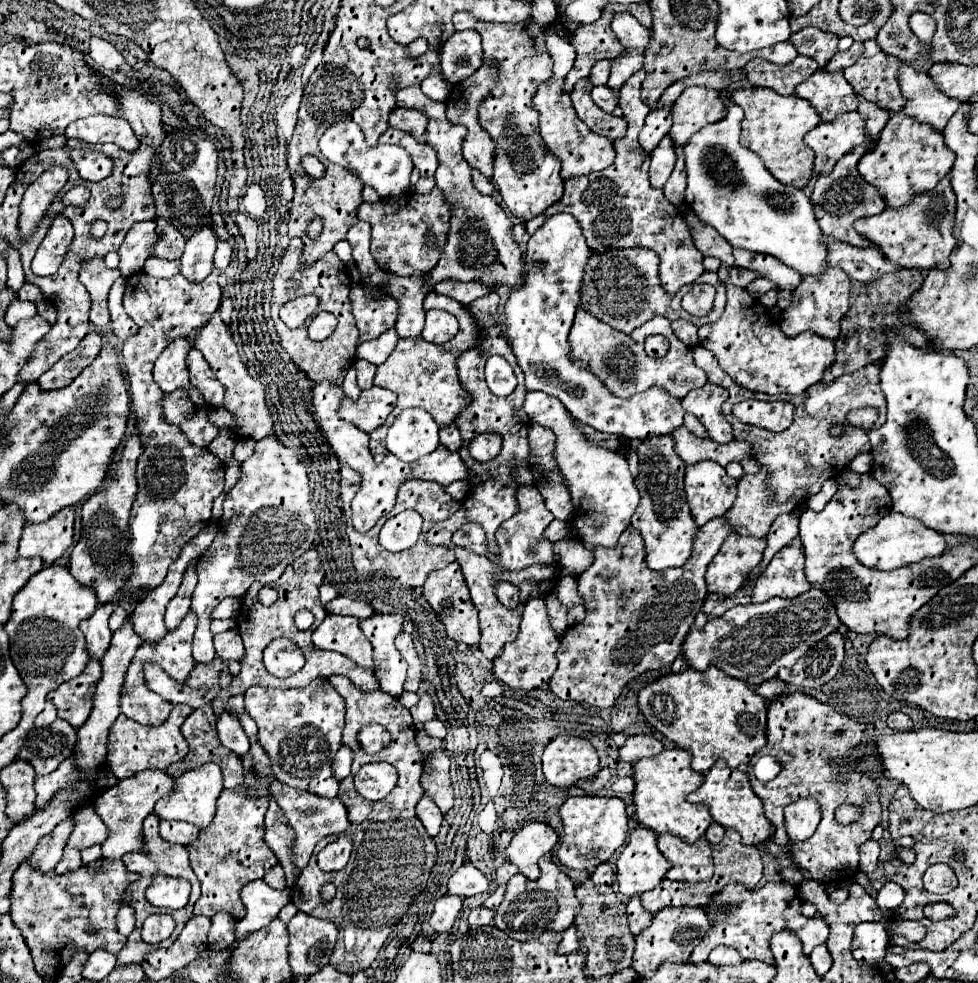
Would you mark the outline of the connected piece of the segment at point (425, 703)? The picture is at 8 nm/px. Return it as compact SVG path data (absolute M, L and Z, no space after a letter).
M429 694L421 696L421 700L411 708L411 716L413 716L413 722L417 726L435 718L435 708L433 708L433 702L431 702Z

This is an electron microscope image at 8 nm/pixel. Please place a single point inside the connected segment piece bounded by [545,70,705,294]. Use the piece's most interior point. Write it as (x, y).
(616, 208)

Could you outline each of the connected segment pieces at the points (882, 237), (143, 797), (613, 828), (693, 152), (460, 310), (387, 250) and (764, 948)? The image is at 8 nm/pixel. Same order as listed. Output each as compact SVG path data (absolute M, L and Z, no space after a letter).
M943 178L933 192L917 196L911 204L901 208L885 208L881 214L871 218L859 218L855 222L855 230L869 238L881 252L897 262L901 268L947 268L949 254L955 246L953 238L955 224L955 194L949 178Z
M153 770L153 772L139 772L131 778L119 780L113 788L107 788L97 800L95 800L95 812L101 816L105 826L109 828L109 838L101 844L103 856L107 860L121 860L127 852L147 852L145 840L143 840L143 820L153 814L153 806L157 800L167 798L171 792L175 792L175 780L165 770Z
M571 796L563 802L559 816L563 820L563 838L557 850L557 856L563 866L573 870L591 872L601 862L607 862L609 856L625 842L627 836L627 812L621 798L605 796Z
M721 100L727 108L727 116L711 126L701 128L687 144L685 144L685 168L687 168L687 190L685 190L685 202L691 206L691 210L697 214L697 218L705 224L715 228L733 248L743 248L749 252L761 252L779 258L785 266L799 272L803 278L819 274L825 274L829 270L829 250L823 242L823 232L815 220L811 200L805 190L785 186L777 178L771 176L771 172L763 166L761 158L755 156L749 148L743 148L739 144L741 136L741 120L743 120L743 108L733 104L731 100Z
M429 292L425 296L423 308L441 308L441 310L451 312L459 320L459 332L455 334L455 338L451 338L445 344L431 344L423 338L399 340L391 356L383 364L377 366L373 384L397 394L399 400L397 400L393 418L407 406L419 406L419 408L425 408L429 414L433 414L439 426L447 426L455 422L459 412L471 402L471 396L459 386L459 380L457 380L457 358L465 350L477 348L481 344L481 328L467 306L443 294Z
M433 188L429 194L401 194L393 198L383 198L377 204L361 204L359 220L365 220L373 228L371 254L379 268L395 272L399 276L425 276L439 260L443 244L447 240L449 212L443 200L443 192Z
M731 882L725 884L721 892L715 892L705 908L705 914L709 916L713 926L703 936L701 944L693 950L689 962L705 962L715 946L725 944L737 948L745 960L761 960L773 964L773 954L769 950L773 934L783 930L793 932L801 940L805 956L809 956L817 944L825 944L829 936L829 928L821 918L807 918L801 914L801 898L797 894L797 888L789 882L767 882L763 888L753 890L745 888L743 884Z

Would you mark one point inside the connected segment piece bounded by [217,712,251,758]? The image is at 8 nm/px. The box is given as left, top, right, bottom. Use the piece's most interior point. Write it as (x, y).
(231, 735)

